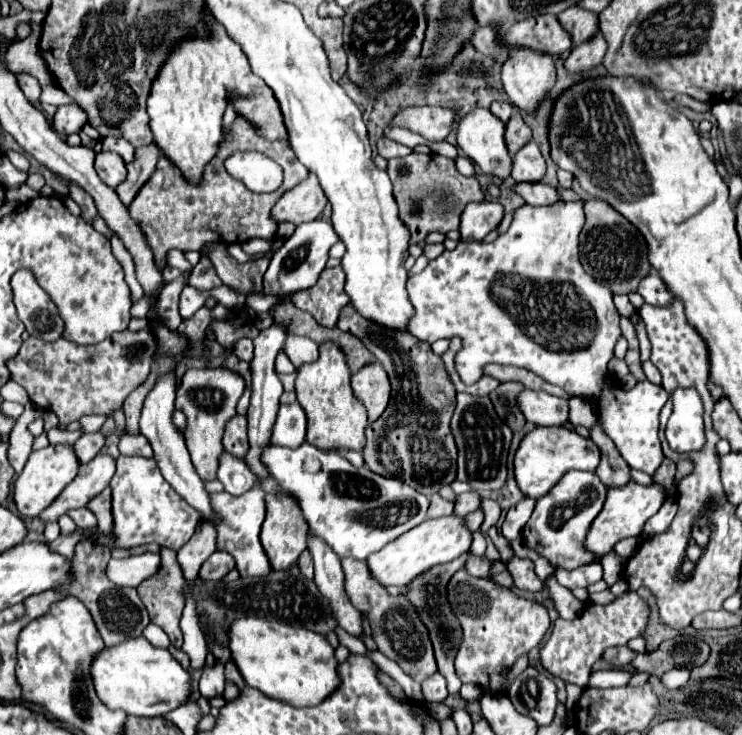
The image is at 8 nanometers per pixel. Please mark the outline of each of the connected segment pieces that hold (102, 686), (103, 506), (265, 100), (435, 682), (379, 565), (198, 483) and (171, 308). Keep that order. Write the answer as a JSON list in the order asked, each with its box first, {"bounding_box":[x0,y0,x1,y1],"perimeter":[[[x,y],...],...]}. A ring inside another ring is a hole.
[{"bounding_box":[92,636,192,718],"perimeter":[[[142,636],[102,650],[92,664],[92,678],[96,680],[96,692],[100,694],[100,700],[108,708],[120,708],[126,714],[142,718],[164,716],[186,704],[192,694],[190,672],[184,670],[168,650],[152,646]]]},{"bounding_box":[88,488,112,534],"perimeter":[[[106,488],[102,494],[98,494],[96,498],[92,498],[92,502],[88,502],[88,508],[96,514],[98,518],[98,528],[102,534],[112,534],[112,492],[110,488]]]},{"bounding_box":[148,6,286,182],"perimeter":[[[202,6],[200,22],[206,26],[206,36],[182,38],[160,66],[148,96],[150,128],[156,146],[166,154],[190,182],[198,182],[204,166],[216,154],[222,138],[222,114],[226,96],[232,96],[236,112],[248,116],[266,138],[286,138],[282,114],[278,128],[278,102],[272,90],[252,72],[244,50],[224,30],[224,26]]]},{"bounding_box":[422,672,448,702],"perimeter":[[[440,672],[432,674],[430,678],[426,678],[422,682],[422,694],[424,694],[426,702],[442,702],[442,700],[446,700],[446,696],[448,696],[446,678]]]},{"bounding_box":[366,516,472,586],"perimeter":[[[444,516],[436,520],[426,520],[420,526],[414,526],[392,544],[386,544],[382,550],[370,554],[366,558],[370,576],[378,580],[382,586],[408,586],[416,576],[424,574],[426,570],[450,562],[464,554],[470,548],[472,536],[464,528],[464,520],[458,516]]]},{"bounding_box":[140,366,218,524],"perimeter":[[[172,366],[168,372],[160,374],[154,382],[154,388],[148,392],[146,396],[146,402],[144,402],[144,408],[142,408],[142,418],[140,418],[140,430],[142,434],[148,438],[150,446],[152,446],[153,457],[164,476],[164,480],[190,504],[194,506],[202,518],[210,524],[216,524],[218,522],[218,514],[214,512],[212,504],[210,504],[210,494],[206,492],[204,488],[204,482],[202,478],[198,476],[192,460],[190,460],[190,454],[186,450],[186,442],[184,442],[184,434],[172,426],[172,412],[174,412],[174,398],[176,398],[176,368],[178,366]]]},{"bounding_box":[156,272,190,328],"perimeter":[[[180,272],[178,278],[174,278],[172,282],[168,282],[162,292],[160,292],[160,298],[158,298],[158,306],[156,306],[156,312],[160,316],[160,320],[166,324],[166,326],[172,326],[178,328],[180,322],[182,322],[182,316],[178,314],[178,296],[182,292],[182,288],[188,284],[188,276],[190,272]]]}]

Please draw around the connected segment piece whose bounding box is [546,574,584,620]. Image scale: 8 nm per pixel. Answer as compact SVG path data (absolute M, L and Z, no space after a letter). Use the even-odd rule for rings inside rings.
M550 574L546 578L546 586L550 590L550 598L554 602L554 608L558 610L558 614L566 620L578 618L584 610L584 602L580 602L568 588L564 588L562 584L558 584L556 574Z

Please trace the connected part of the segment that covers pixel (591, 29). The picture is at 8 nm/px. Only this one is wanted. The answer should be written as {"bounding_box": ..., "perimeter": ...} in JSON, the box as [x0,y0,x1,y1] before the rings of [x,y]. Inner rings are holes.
{"bounding_box":[558,6,598,46],"perimeter":[[[578,6],[568,8],[564,14],[558,16],[562,28],[572,36],[572,46],[580,46],[588,40],[592,40],[598,32],[598,16],[588,12],[588,10],[580,10]]]}

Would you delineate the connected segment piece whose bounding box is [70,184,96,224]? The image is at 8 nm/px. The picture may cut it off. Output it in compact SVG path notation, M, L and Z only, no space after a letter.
M70 184L70 198L80 206L80 210L82 210L80 216L82 216L88 224L92 224L94 218L96 218L96 206L94 206L92 198L90 198L88 194L84 194L84 190L78 190L78 186L72 186L72 184Z

